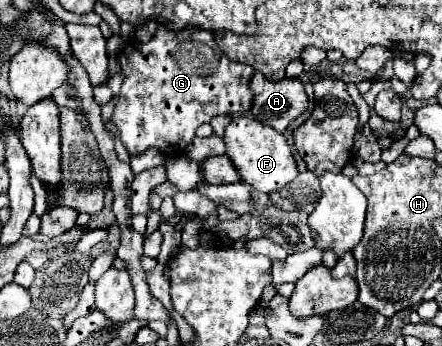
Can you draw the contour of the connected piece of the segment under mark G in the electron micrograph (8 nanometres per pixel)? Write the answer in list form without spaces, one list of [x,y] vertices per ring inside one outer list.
[[[159,25],[149,43],[127,43],[119,51],[117,59],[125,81],[117,95],[119,101],[111,121],[115,123],[129,155],[141,155],[147,149],[157,149],[165,155],[183,155],[185,147],[193,143],[199,125],[209,123],[217,115],[231,115],[251,109],[253,91],[249,91],[249,79],[253,75],[253,67],[229,61],[227,55],[219,51],[211,31],[187,27],[185,31],[175,33],[169,27]]]

